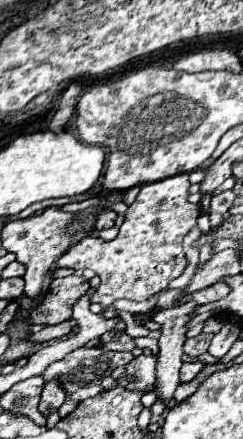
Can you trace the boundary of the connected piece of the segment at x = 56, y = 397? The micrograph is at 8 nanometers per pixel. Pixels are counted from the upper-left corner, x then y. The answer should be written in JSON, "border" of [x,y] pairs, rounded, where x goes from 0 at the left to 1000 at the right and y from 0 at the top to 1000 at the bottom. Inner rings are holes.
{"border":[[[206,866],[189,879],[181,879],[181,888],[173,888],[173,916],[189,920],[189,925],[214,925],[214,929],[247,929],[255,920],[263,920],[263,911],[272,911],[272,888],[255,884],[255,875],[239,870],[239,866]]]}

